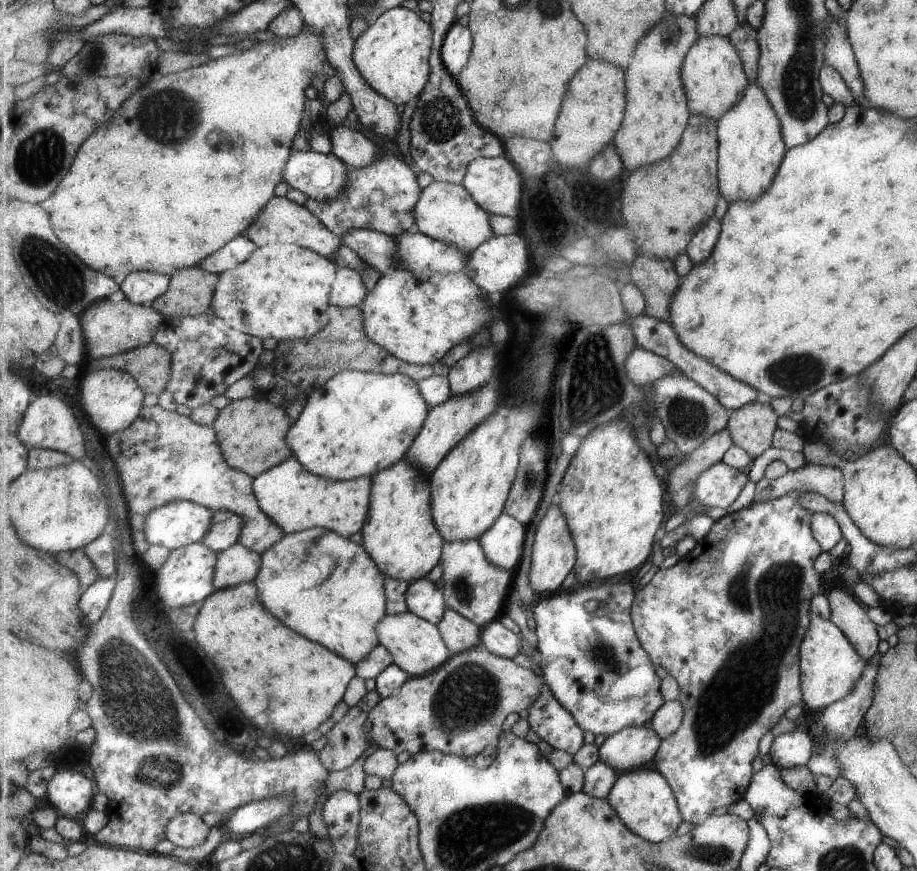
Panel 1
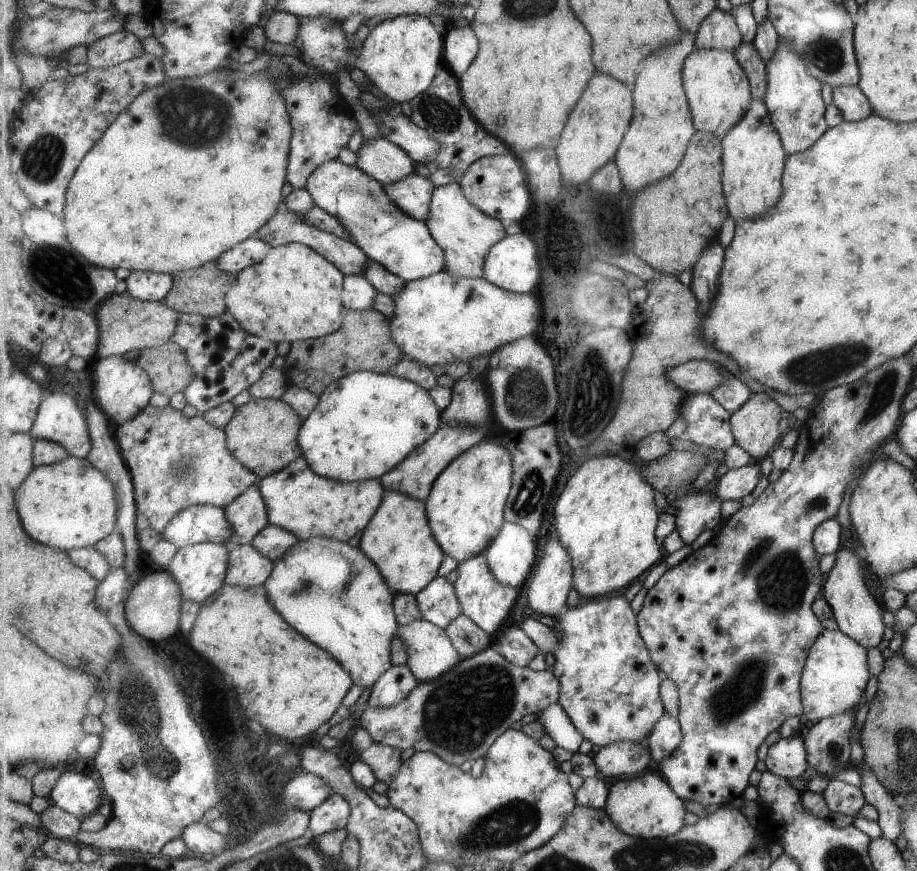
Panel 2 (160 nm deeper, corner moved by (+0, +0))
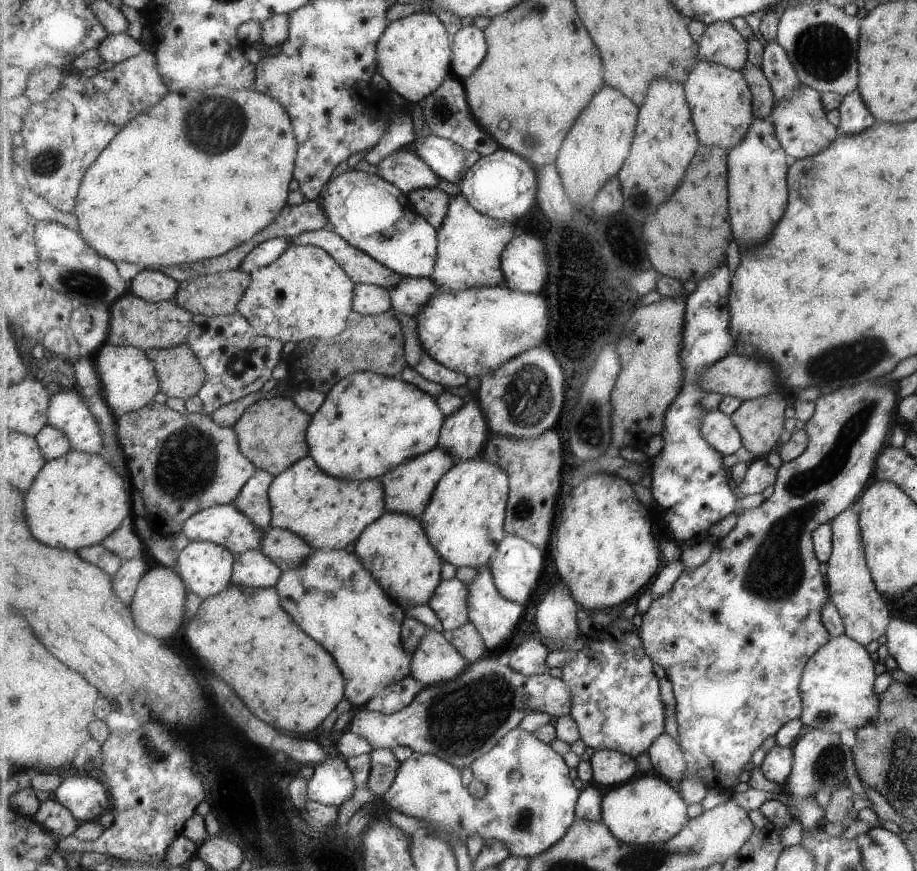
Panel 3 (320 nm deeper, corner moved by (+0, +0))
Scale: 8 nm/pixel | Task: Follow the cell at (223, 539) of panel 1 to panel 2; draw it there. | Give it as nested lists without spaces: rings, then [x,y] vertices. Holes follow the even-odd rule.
[[[260,480],[226,506],[225,510],[235,531],[230,542],[226,543],[229,548],[252,543],[270,523],[266,500],[260,491]]]

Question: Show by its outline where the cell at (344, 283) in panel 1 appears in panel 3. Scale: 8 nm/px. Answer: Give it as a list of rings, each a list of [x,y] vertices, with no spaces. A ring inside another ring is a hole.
[[[356,283],[354,310],[364,315],[376,315],[393,310],[391,291],[377,285]]]

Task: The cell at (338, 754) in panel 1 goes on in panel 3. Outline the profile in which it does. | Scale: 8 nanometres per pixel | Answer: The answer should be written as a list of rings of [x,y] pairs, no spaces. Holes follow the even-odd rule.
[[[373,748],[370,755],[372,756],[372,774],[366,787],[370,788],[377,797],[381,797],[394,785],[402,763],[391,748]]]

